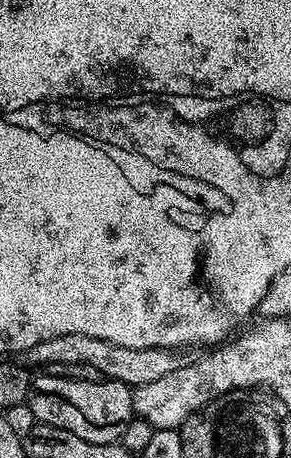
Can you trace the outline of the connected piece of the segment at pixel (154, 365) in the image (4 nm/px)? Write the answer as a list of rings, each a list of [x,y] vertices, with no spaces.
[[[66,333],[66,337],[50,337],[50,341],[38,341],[30,349],[22,353],[22,359],[29,368],[46,369],[50,365],[67,364],[91,365],[105,379],[122,381],[135,389],[150,381],[158,381],[158,377],[166,377],[178,366],[172,360],[173,352],[167,347],[154,349],[126,349],[126,345],[114,345],[111,341],[102,341],[102,337],[86,337],[86,333]]]

